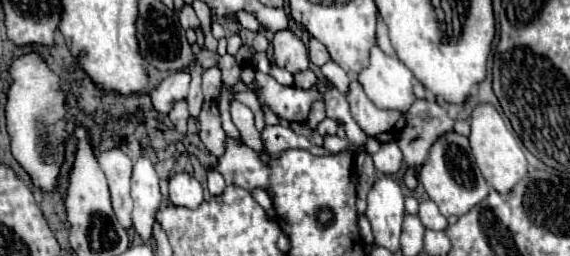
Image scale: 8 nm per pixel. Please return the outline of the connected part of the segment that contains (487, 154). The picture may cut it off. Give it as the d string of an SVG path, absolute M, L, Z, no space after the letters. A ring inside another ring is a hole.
M478 104L474 108L470 116L470 128L470 146L486 182L500 194L508 194L514 184L528 172L528 162L522 152L525 149L522 140L512 127L507 126L505 119L492 104Z

